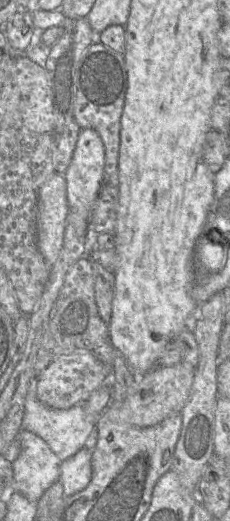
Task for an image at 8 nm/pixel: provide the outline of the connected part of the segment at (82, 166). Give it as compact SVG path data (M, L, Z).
M81 129L71 163L64 175L69 212L90 219L104 173L105 148L93 129Z

